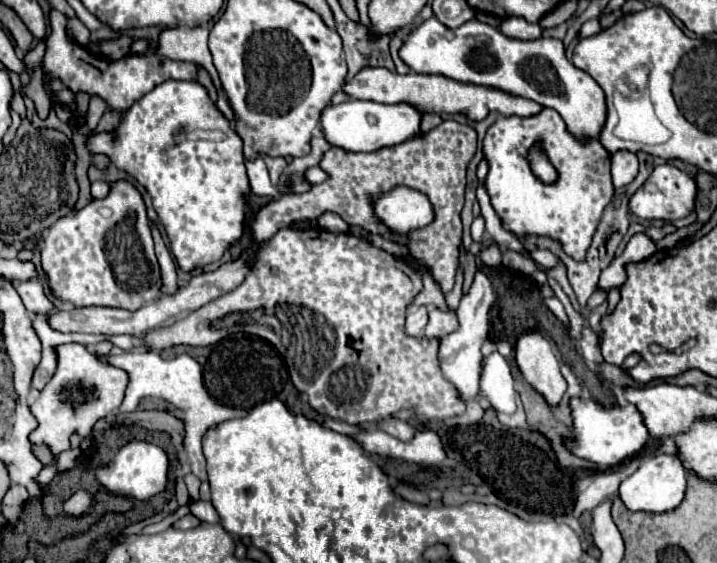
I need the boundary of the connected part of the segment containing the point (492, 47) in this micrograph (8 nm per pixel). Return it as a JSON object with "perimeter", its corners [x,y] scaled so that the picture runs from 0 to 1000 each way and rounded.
{"perimeter":[[[605,28],[591,36],[586,50],[575,53],[575,82],[558,85],[558,103],[586,131],[616,131],[622,139],[630,139],[636,146],[647,149],[667,149],[700,160],[711,171],[728,171],[736,178],[745,178],[756,188],[773,192],[784,213],[789,217],[789,227],[798,242],[806,249],[828,249],[840,234],[840,224],[845,217],[845,178],[840,156],[826,142],[817,128],[806,124],[787,96],[787,82],[781,71],[773,67],[748,67],[748,71],[720,71],[703,64],[695,50],[686,50],[681,43],[672,43],[667,36],[653,36],[636,53],[622,50],[616,39],[611,39]]]}

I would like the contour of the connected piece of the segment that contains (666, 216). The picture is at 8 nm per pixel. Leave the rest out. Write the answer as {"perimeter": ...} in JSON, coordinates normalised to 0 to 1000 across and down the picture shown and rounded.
{"perimeter":[[[937,291],[915,295],[907,316],[895,334],[890,334],[879,355],[879,373],[895,391],[926,391],[940,394],[946,387],[960,384],[968,373],[971,355],[971,320],[954,306],[948,306]]]}

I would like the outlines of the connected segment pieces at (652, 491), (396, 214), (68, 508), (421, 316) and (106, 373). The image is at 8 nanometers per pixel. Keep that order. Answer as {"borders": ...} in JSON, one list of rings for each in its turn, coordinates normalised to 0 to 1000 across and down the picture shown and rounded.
{"borders":[[[[923,806],[923,810],[909,810],[895,817],[890,835],[865,860],[862,881],[870,892],[870,899],[881,909],[923,913],[940,906],[951,892],[954,870],[957,870],[957,835],[951,831],[948,817],[943,810]]],[[[555,330],[522,359],[524,380],[550,412],[569,412],[603,394],[603,366],[591,345]]],[[[109,870],[106,877],[100,877],[100,881],[92,888],[89,909],[92,909],[92,913],[100,913],[100,917],[112,917],[112,913],[123,909],[126,892],[128,892],[126,877],[117,874],[117,870]]],[[[586,544],[586,547],[575,551],[575,554],[569,554],[569,561],[566,561],[566,593],[583,600],[589,593],[594,572],[597,572],[594,544]]],[[[117,611],[81,615],[78,647],[78,664],[42,721],[45,735],[53,746],[53,760],[42,771],[42,785],[47,792],[67,792],[75,813],[81,813],[84,803],[95,799],[100,771],[109,771],[114,782],[126,778],[131,753],[165,728],[181,675],[179,661],[151,647],[148,639],[126,625]]]]}

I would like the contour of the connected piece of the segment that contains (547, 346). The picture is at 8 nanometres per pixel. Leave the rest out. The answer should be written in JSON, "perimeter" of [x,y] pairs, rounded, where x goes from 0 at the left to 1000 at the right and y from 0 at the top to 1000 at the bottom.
{"perimeter":[[[736,590],[722,600],[717,625],[731,675],[756,700],[764,721],[778,721],[789,696],[789,675],[781,664],[770,611],[753,590]]]}

